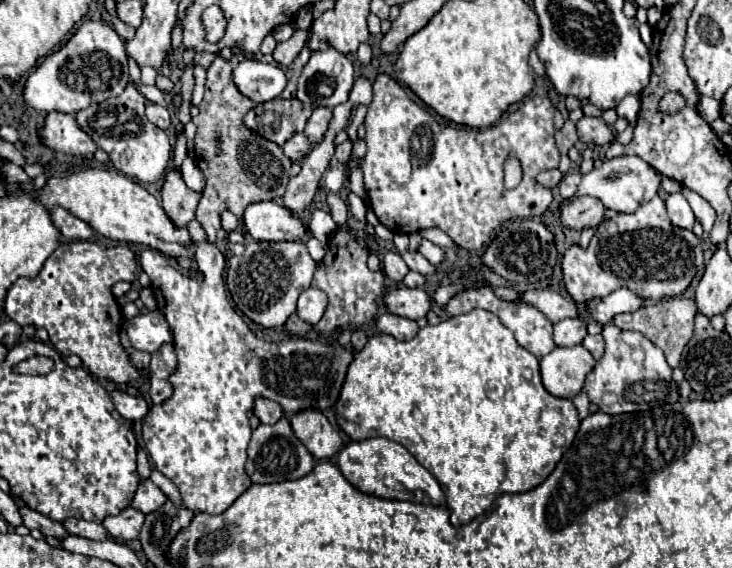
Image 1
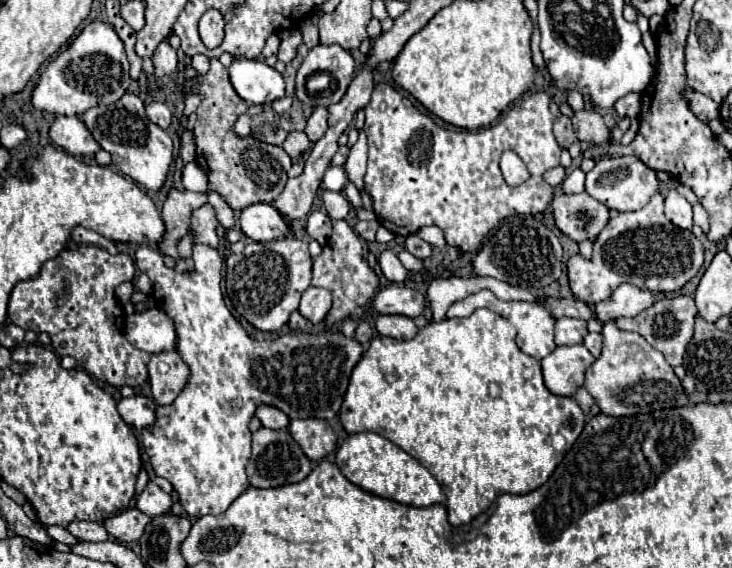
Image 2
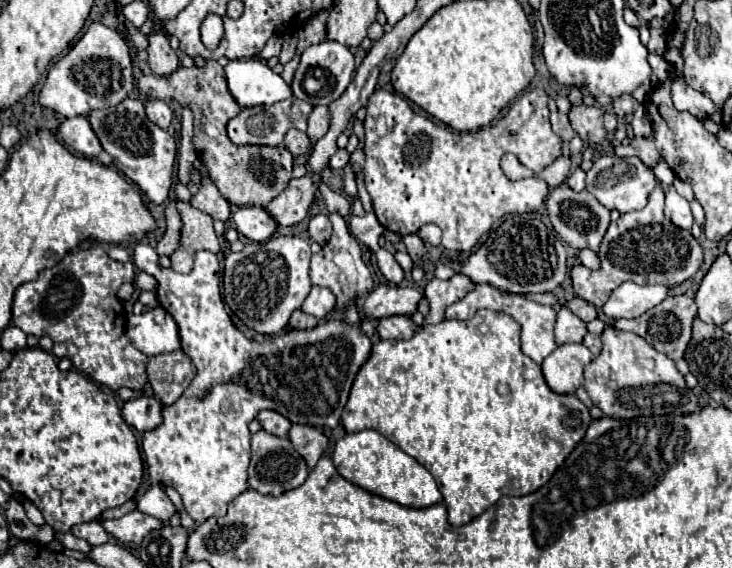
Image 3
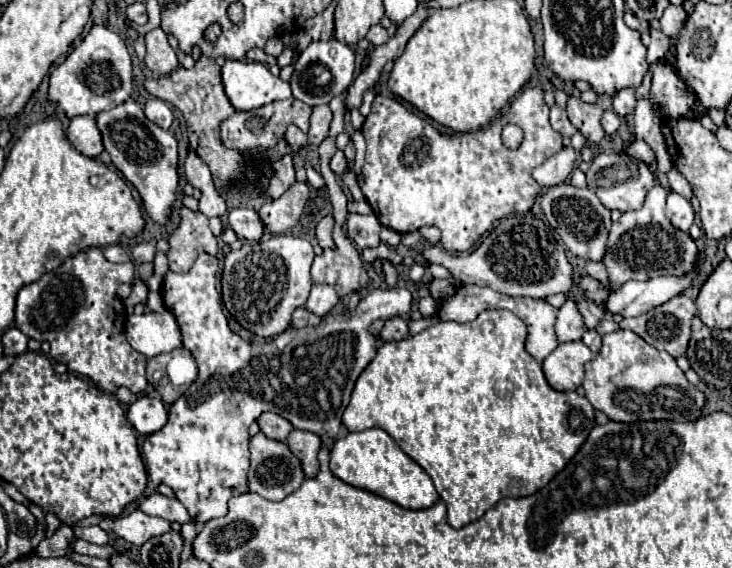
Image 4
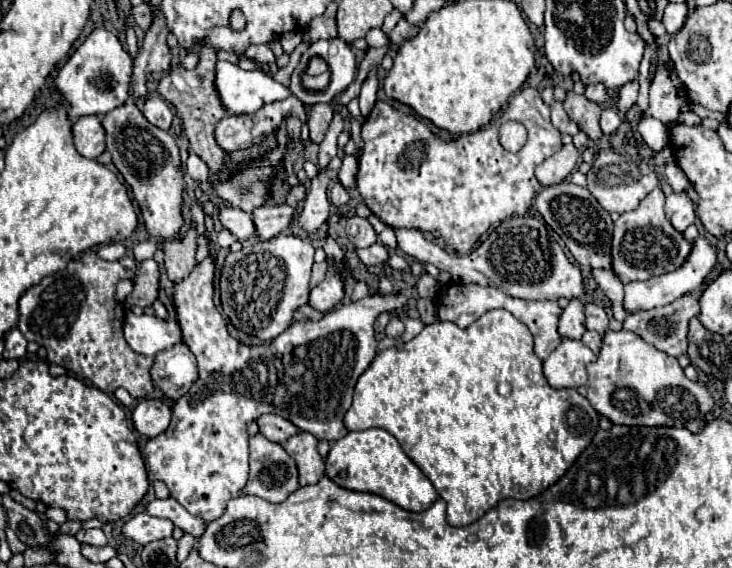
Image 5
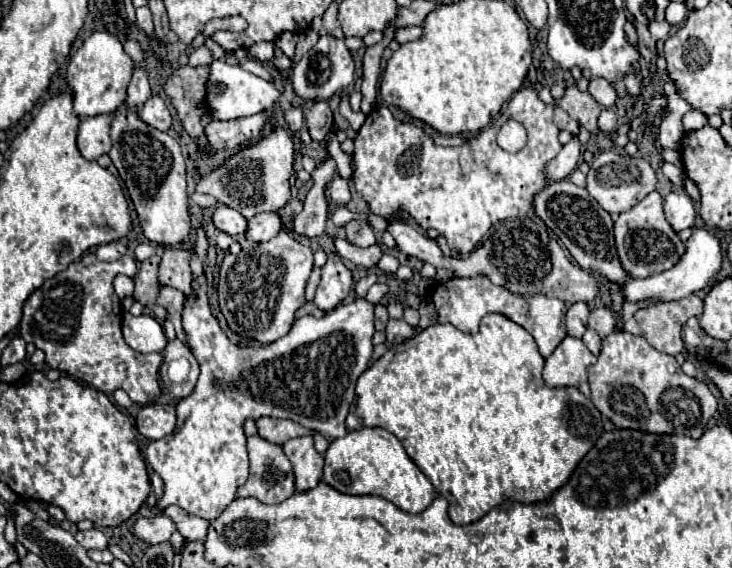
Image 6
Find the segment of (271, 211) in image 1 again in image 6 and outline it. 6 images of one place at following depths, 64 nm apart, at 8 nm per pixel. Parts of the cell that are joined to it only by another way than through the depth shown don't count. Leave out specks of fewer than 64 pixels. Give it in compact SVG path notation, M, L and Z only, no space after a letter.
M220 206L214 212L214 226L226 234L230 234L232 238L238 238L246 232L248 228L248 220L244 216L240 216L240 212L236 212L234 208L228 206Z

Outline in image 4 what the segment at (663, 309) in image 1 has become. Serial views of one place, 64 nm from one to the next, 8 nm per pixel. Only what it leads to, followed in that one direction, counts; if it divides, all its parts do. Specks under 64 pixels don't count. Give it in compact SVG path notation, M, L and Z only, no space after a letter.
M680 294L680 296L672 298L672 300L668 300L666 304L652 308L652 310L646 312L646 314L640 314L640 316L636 316L636 318L624 318L618 326L620 326L622 330L632 330L632 332L636 332L636 334L638 334L640 338L644 338L650 346L654 346L654 348L658 348L658 350L666 350L670 356L678 358L678 356L682 356L682 354L686 352L686 348L688 348L690 322L692 322L694 316L696 316L696 302L690 300L688 296Z

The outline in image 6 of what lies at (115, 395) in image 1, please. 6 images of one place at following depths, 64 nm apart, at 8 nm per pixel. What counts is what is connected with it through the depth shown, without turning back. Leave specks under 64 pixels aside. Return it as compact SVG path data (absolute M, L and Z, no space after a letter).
M150 402L136 414L136 428L142 436L158 440L168 436L176 426L176 408L172 404Z

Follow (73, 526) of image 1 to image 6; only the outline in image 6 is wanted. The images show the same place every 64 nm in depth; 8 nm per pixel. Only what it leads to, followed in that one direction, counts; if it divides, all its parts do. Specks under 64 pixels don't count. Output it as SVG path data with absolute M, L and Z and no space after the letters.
M92 528L92 530L86 530L86 532L76 532L76 540L86 548L96 548L96 550L104 550L108 546L108 540L106 536L102 534L102 530L98 528Z

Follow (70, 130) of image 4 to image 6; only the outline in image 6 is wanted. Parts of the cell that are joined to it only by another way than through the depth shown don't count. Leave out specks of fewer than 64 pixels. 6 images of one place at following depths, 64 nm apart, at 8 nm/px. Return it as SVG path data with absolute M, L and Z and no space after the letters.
M100 114L82 118L78 126L78 150L86 160L96 160L110 152L110 116Z

